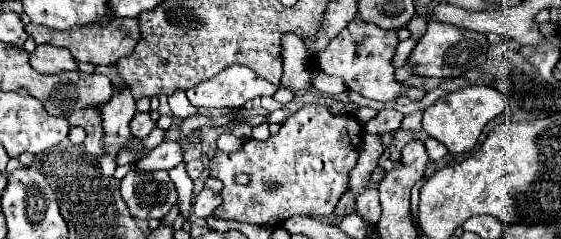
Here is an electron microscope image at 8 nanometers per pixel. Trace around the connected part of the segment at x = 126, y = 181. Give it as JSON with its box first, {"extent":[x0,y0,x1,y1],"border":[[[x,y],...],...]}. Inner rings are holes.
{"extent":[120,169,178,219],"border":[[[132,169],[122,179],[120,193],[134,219],[162,219],[178,201],[178,191],[168,171]]]}

